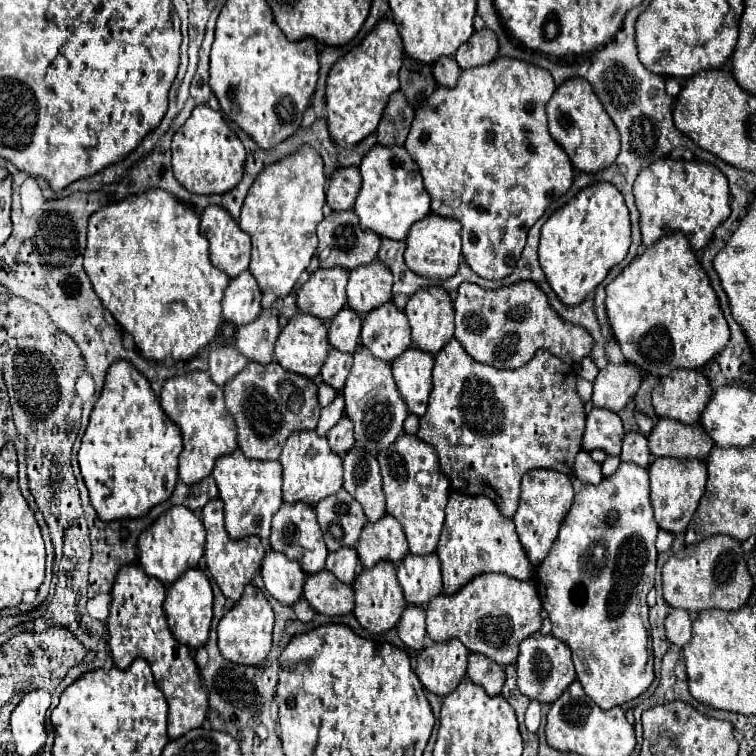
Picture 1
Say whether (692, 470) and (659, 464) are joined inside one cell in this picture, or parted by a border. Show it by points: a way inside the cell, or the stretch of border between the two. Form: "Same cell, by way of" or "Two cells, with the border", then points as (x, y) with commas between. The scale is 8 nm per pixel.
Same cell, by way of (683, 477)

